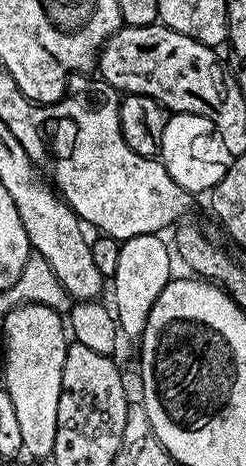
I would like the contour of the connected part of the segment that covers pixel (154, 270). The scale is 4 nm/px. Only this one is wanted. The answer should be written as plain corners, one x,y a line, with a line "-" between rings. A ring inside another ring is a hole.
145,233
121,242
120,263
116,266
116,275
112,279
114,285
112,312
123,338
141,338
144,323
148,319
148,311
152,311
152,303
156,303
160,291
172,279
172,272
170,273
172,249
167,242
165,245
162,239
159,234

